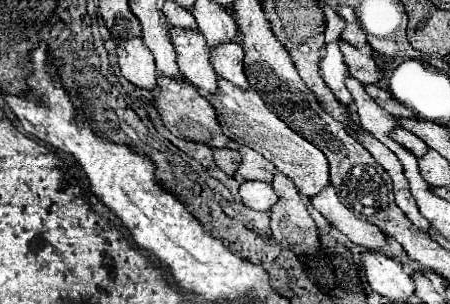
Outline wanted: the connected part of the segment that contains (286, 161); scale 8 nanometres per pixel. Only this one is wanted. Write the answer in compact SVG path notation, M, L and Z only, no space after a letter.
M217 78L217 84L219 88L217 92L209 94L209 102L217 112L217 120L225 136L263 154L279 172L283 172L297 186L301 194L309 198L329 184L329 166L321 150L309 144L297 132L293 132L285 122L281 122L257 96L257 92L253 92L251 88L235 88L225 78Z

